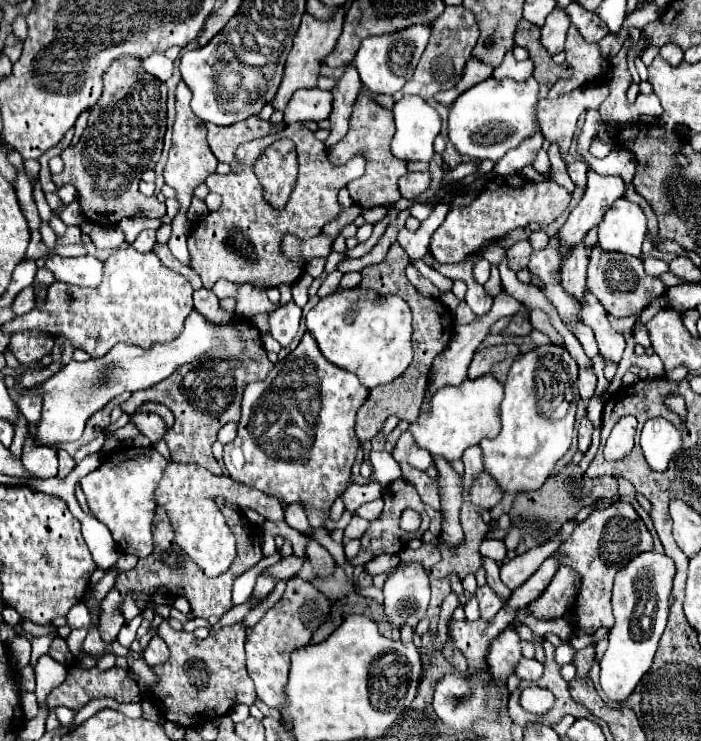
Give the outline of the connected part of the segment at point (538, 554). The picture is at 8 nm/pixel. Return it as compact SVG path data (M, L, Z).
M575 521L565 523L557 537L551 539L549 543L543 543L535 549L529 549L527 553L517 555L515 559L503 563L501 565L501 581L513 591L517 587L521 587L539 569L539 565L551 555L551 551L557 551L557 547L569 538L576 526Z

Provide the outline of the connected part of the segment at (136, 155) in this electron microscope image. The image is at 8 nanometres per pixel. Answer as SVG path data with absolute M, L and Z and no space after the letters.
M121 57L119 61L113 61L107 73L103 75L103 95L95 103L95 107L89 109L89 123L83 131L83 137L75 147L67 147L61 153L61 159L65 163L63 173L53 175L53 183L57 187L73 185L79 193L79 205L83 211L83 217L101 227L117 225L123 217L163 217L165 215L165 203L161 203L157 197L145 197L139 193L139 181L141 173L147 169L153 169L161 157L163 137L167 129L167 85L149 73L141 69L141 61Z

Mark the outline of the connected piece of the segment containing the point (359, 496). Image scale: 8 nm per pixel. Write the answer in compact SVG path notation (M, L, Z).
M365 483L365 485L351 485L349 491L343 493L343 503L348 511L353 515L356 510L363 505L363 503L369 503L373 499L379 499L381 497L381 485L379 483Z

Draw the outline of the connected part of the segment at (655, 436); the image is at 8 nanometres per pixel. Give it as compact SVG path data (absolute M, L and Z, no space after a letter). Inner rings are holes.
M662 417L647 420L641 433L641 447L650 467L657 472L667 469L681 447L681 431Z

